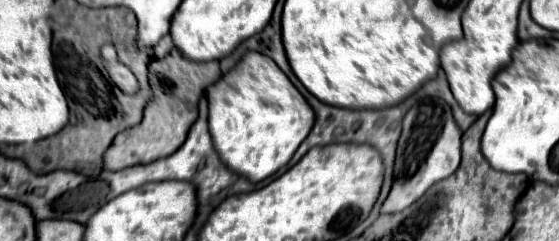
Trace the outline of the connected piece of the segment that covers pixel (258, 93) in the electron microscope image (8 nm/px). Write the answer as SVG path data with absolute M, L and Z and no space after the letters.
M248 51L234 69L206 89L210 133L220 159L236 173L258 183L282 169L314 125L314 109L286 73L264 53Z

